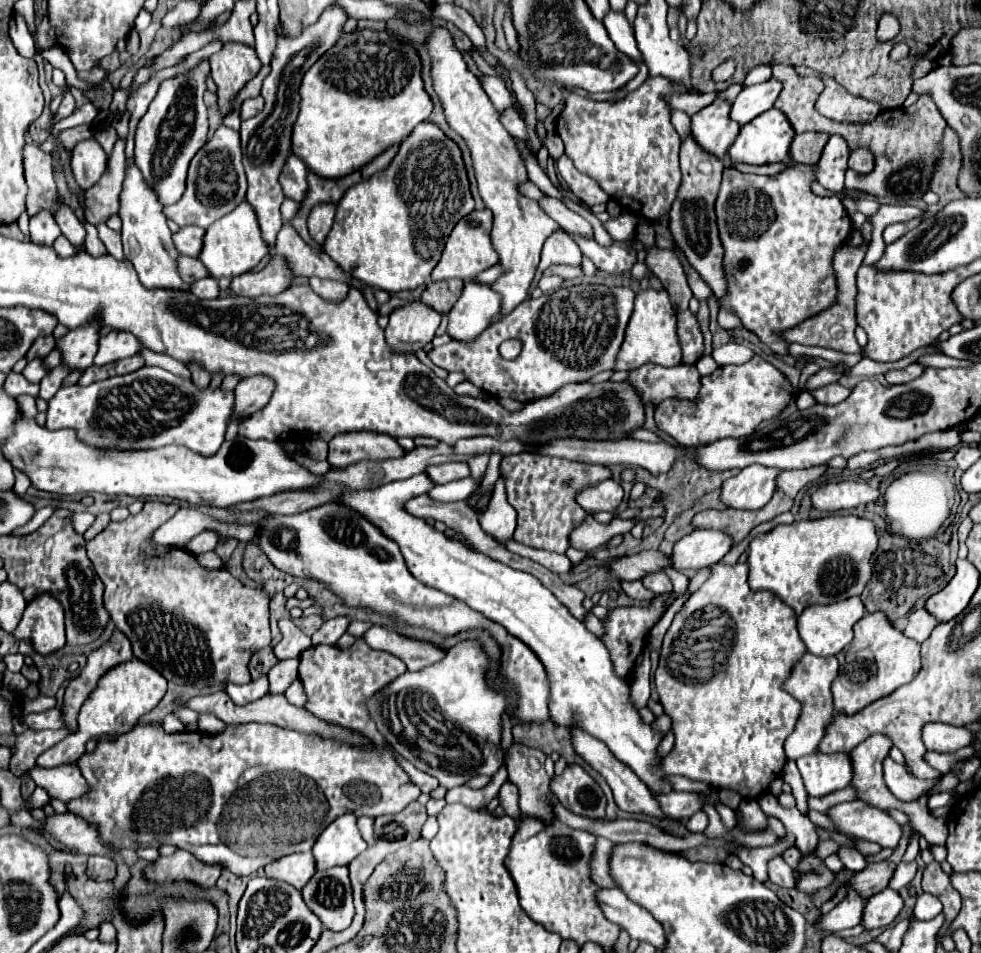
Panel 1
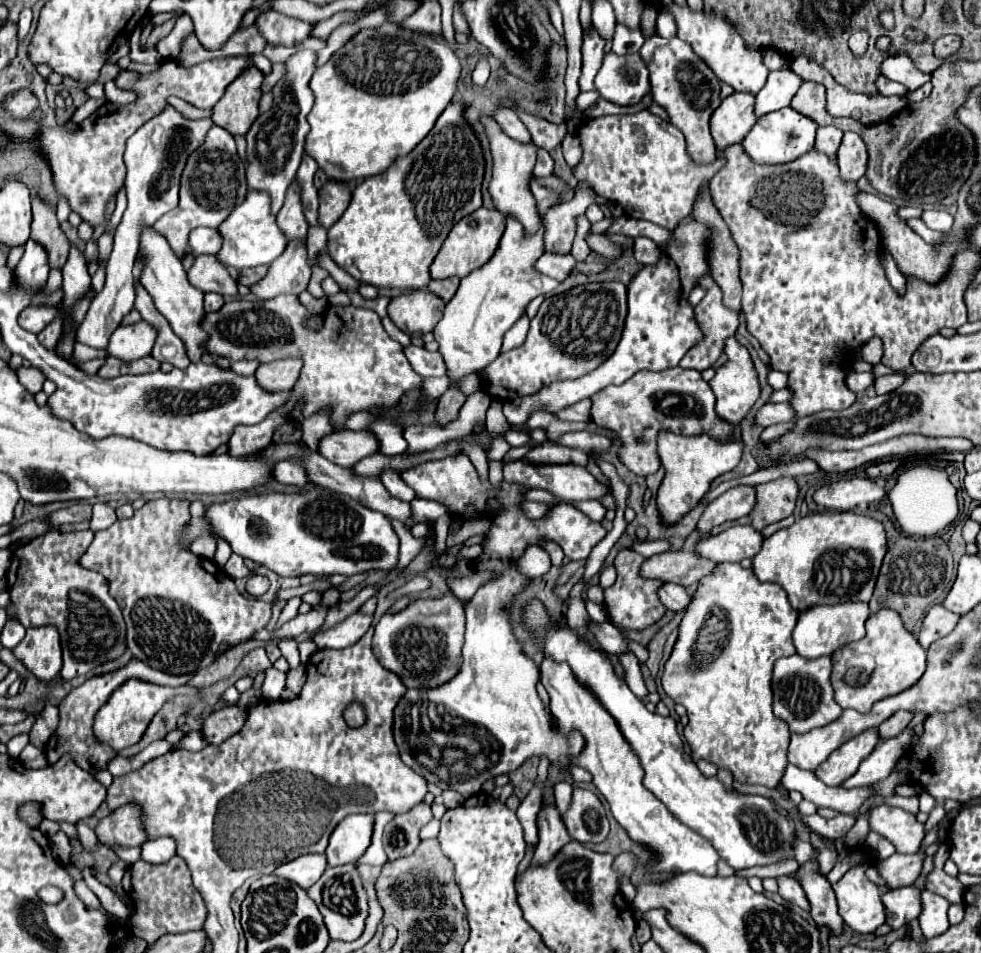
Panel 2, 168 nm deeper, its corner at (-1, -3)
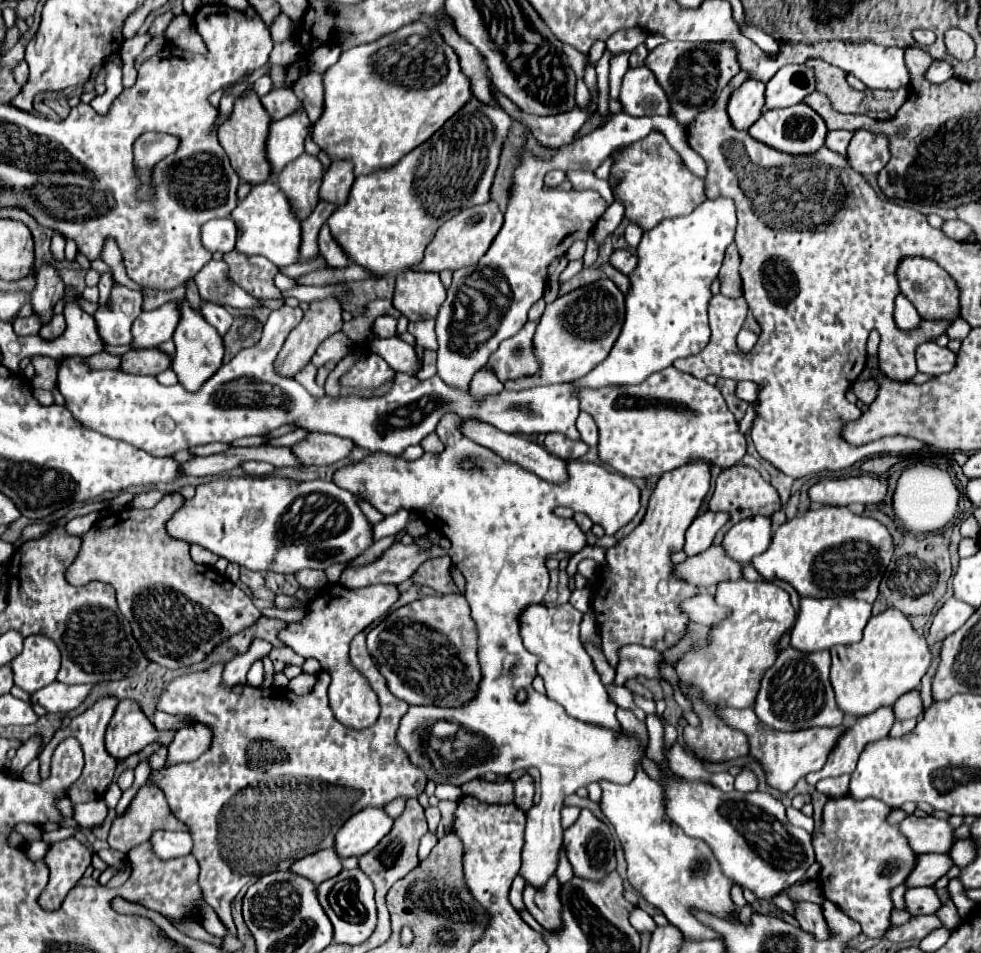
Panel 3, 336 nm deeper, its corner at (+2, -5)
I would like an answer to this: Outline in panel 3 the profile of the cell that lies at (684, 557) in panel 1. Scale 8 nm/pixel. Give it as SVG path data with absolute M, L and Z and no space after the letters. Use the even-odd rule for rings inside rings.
M749 517L733 525L721 543L727 557L737 563L751 563L751 559L763 553L771 543L771 519Z

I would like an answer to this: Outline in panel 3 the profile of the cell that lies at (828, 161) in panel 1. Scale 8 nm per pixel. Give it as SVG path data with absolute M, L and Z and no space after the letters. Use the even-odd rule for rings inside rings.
M855 131L847 147L849 167L861 175L879 173L889 161L887 139L883 135L873 135L869 131Z

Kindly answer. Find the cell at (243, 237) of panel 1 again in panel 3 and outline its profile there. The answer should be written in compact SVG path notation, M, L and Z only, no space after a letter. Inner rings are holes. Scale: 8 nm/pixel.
M265 181L255 185L245 199L239 201L231 219L237 225L237 243L235 251L247 257L263 255L277 267L293 265L299 255L299 241L301 241L301 223L291 213L291 205L287 197L281 193L277 183Z

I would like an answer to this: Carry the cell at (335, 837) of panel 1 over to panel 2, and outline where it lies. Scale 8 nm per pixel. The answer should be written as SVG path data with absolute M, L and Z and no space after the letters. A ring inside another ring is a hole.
M350 815L332 833L326 849L328 865L356 863L372 843L374 815Z

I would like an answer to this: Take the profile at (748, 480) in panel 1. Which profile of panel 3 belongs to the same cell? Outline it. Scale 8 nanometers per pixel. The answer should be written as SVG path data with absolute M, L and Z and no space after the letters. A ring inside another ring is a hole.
M705 511L705 513L697 515L695 521L693 521L693 523L689 525L689 529L687 529L683 551L685 551L689 557L705 551L705 549L711 545L715 533L717 533L729 519L731 519L731 517L729 517L729 513L725 513L725 511L719 511L719 513L715 513L715 511Z

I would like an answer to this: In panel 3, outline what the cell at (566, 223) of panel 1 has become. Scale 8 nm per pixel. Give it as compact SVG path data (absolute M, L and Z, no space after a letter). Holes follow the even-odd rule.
M615 249L615 251L611 253L611 257L609 257L609 263L611 263L615 269L619 269L621 273L629 275L631 269L635 269L635 265L637 265L637 257L633 257L627 249Z

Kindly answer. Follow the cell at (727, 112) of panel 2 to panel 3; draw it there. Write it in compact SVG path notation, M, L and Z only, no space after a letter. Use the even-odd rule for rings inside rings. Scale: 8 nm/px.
M745 81L739 89L733 91L727 103L727 115L735 129L749 129L763 109L763 83Z

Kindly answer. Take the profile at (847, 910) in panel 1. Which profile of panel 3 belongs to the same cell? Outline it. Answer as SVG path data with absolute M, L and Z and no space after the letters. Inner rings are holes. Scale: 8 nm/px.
M849 795L829 799L823 809L823 827L813 835L813 849L821 865L819 881L823 883L823 897L837 905L849 919L859 921L861 933L867 937L883 937L889 929L889 915L893 903L889 889L901 885L915 865L915 853L897 825L885 821L891 807L875 799L855 801Z

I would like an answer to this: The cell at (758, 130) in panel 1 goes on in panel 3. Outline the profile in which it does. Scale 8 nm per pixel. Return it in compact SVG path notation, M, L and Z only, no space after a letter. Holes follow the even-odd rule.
M801 103L795 107L787 107L787 109L763 111L761 117L749 127L749 133L755 141L759 141L771 149L777 149L781 153L809 155L809 153L815 153L819 147L823 147L827 127L823 125L823 119L811 107Z

